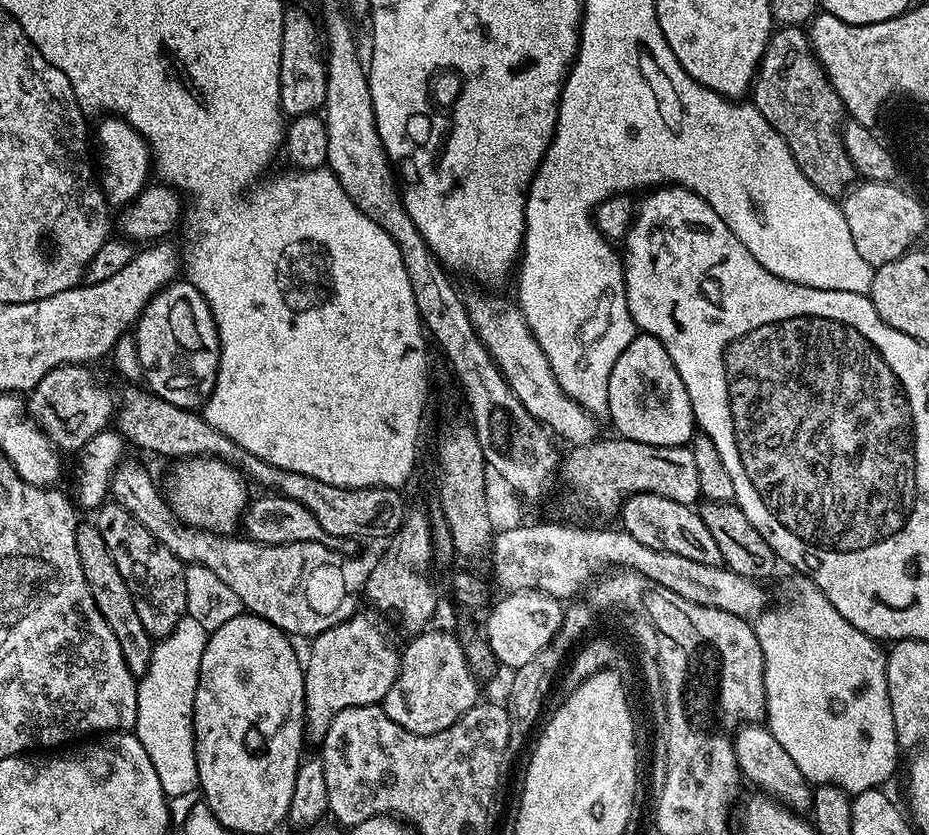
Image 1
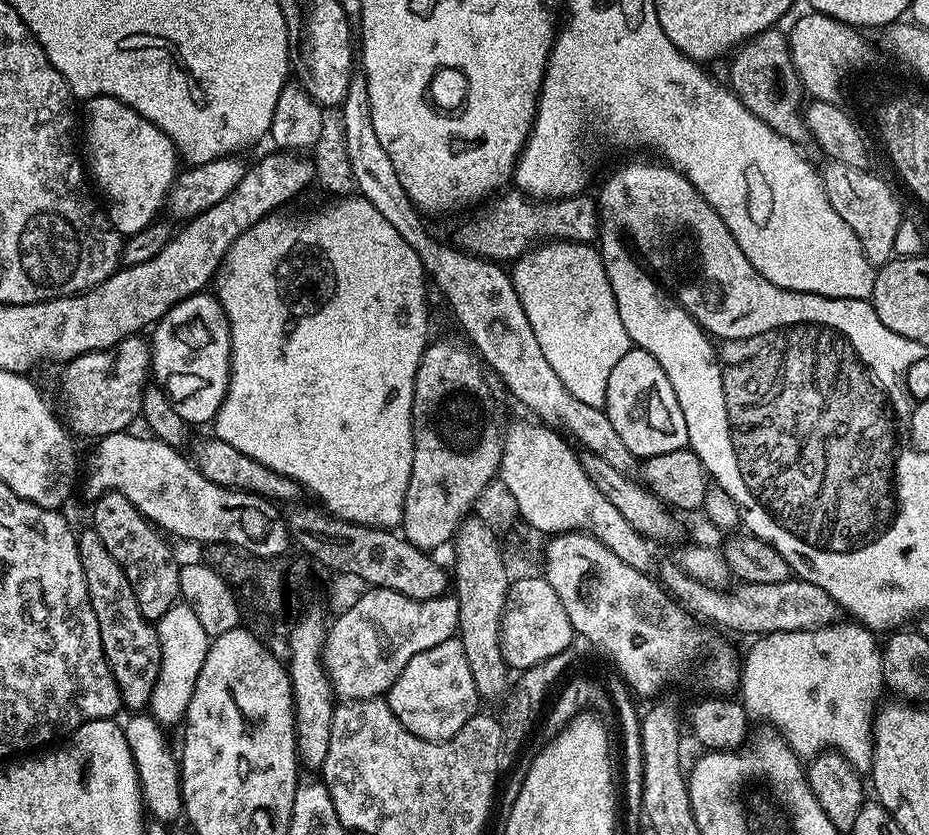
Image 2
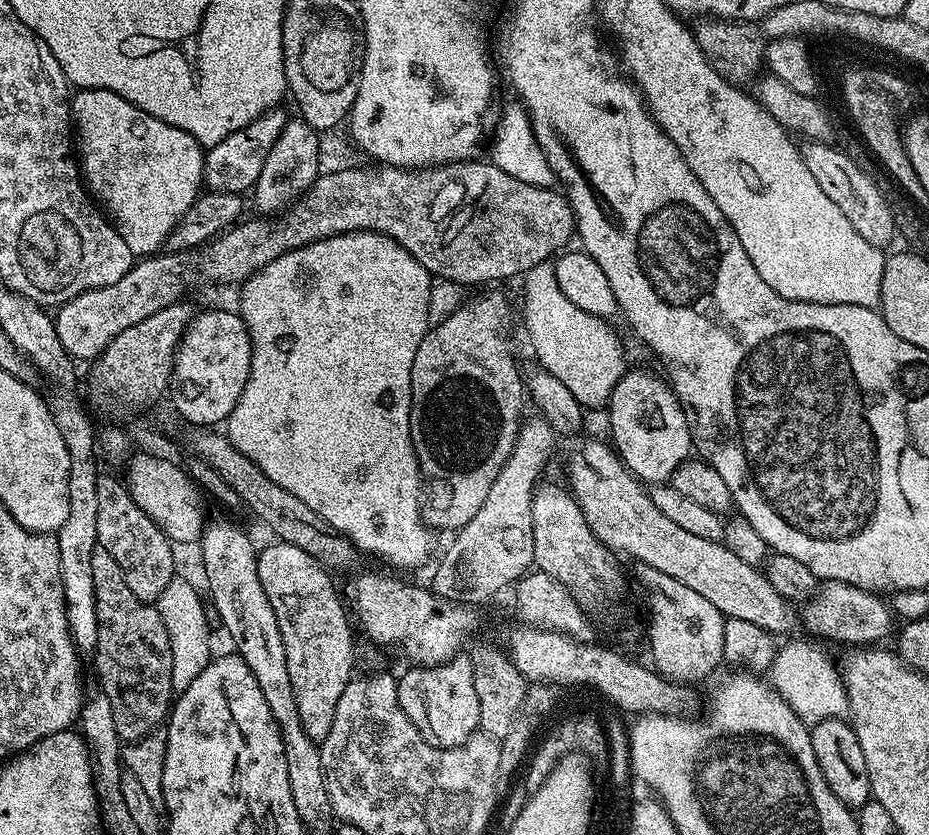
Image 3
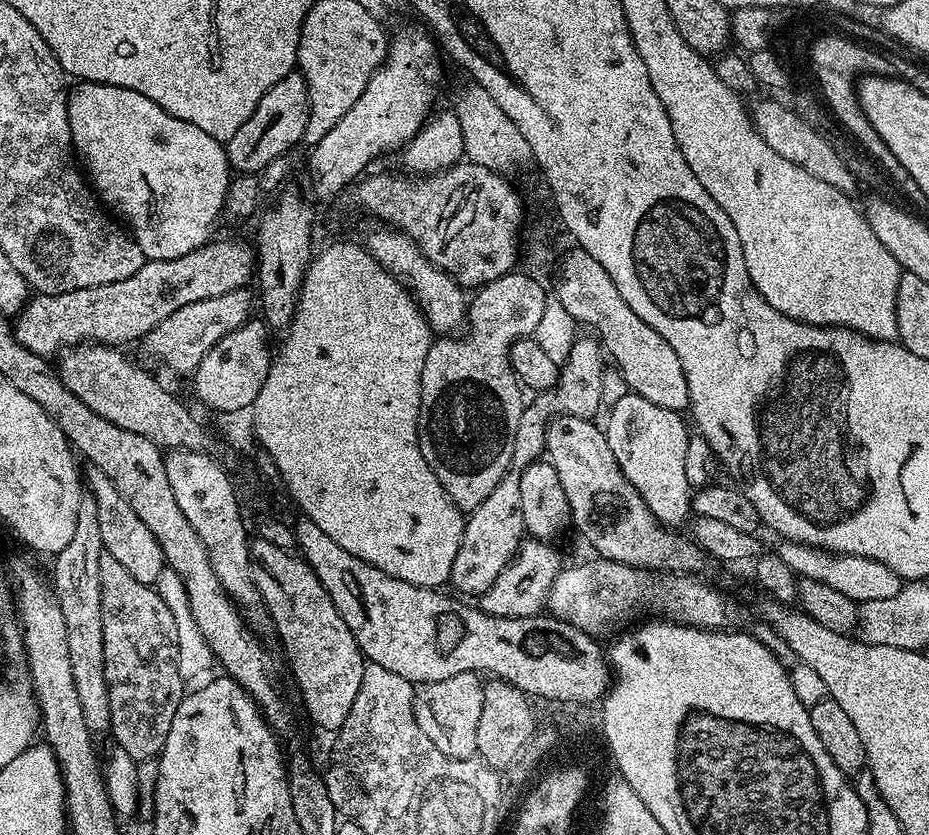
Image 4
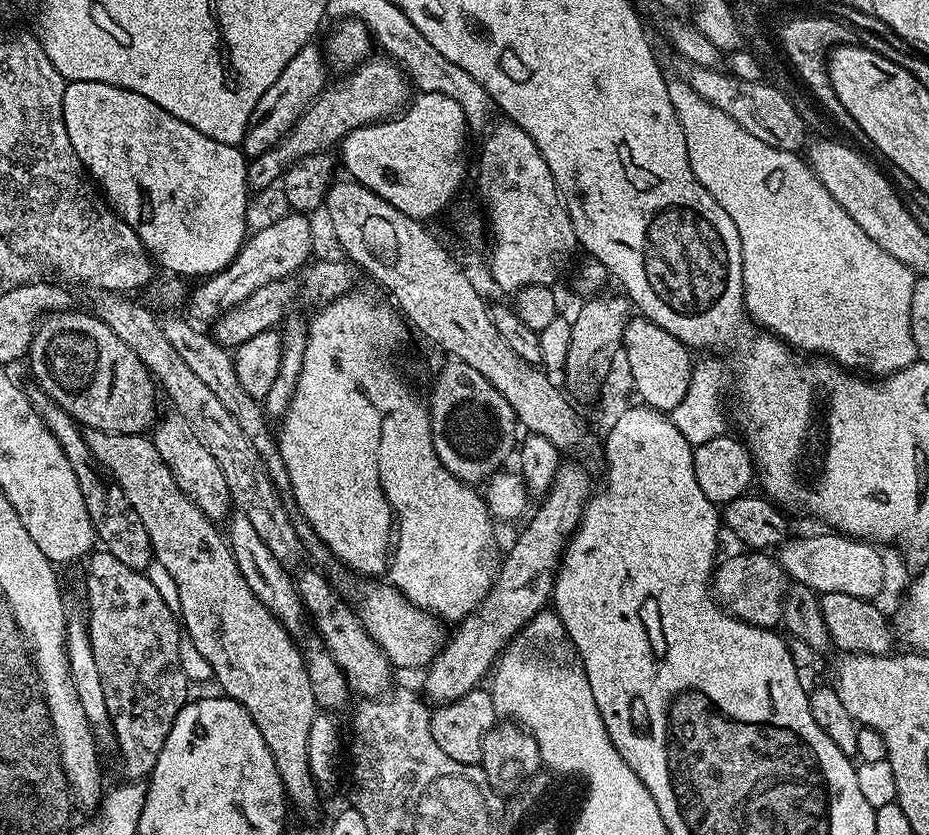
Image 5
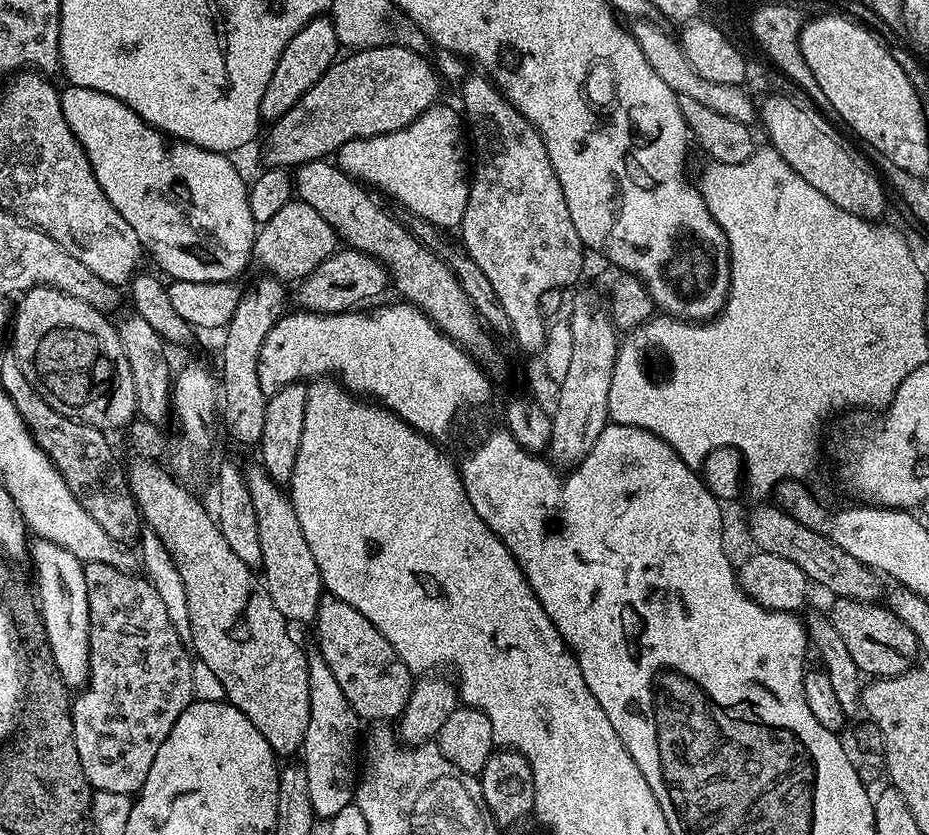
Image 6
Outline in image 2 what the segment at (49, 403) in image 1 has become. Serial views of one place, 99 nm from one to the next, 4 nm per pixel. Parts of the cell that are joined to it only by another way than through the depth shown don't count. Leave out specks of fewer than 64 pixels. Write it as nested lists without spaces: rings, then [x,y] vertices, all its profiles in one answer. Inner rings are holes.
[[[140,334],[128,336],[112,348],[83,352],[67,361],[60,376],[60,396],[64,399],[67,427],[77,437],[101,438],[129,431],[133,427],[131,424],[141,419],[143,390],[149,383],[151,367],[152,349]]]

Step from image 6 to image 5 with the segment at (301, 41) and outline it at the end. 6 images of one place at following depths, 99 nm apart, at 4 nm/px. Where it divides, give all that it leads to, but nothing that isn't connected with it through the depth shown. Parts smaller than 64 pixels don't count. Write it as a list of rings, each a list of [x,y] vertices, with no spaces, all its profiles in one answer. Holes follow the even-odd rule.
[[[305,42],[296,49],[293,56],[288,57],[286,66],[270,82],[270,90],[258,98],[258,106],[254,106],[254,114],[250,114],[250,122],[246,126],[246,134],[242,141],[245,157],[255,158],[270,150],[298,122],[300,115],[312,105],[313,100],[324,91],[325,61],[322,59],[322,48],[319,43]]]

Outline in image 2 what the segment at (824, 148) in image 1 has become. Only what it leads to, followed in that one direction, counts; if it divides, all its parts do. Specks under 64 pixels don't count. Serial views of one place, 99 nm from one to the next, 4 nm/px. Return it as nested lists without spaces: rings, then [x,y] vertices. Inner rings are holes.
[[[776,26],[767,28],[765,32],[758,33],[735,49],[730,56],[732,65],[728,68],[727,83],[742,106],[746,106],[750,114],[754,114],[754,118],[766,122],[770,130],[782,134],[787,140],[800,142],[800,139],[809,135],[802,111],[806,96],[790,58],[788,37],[780,30]]]

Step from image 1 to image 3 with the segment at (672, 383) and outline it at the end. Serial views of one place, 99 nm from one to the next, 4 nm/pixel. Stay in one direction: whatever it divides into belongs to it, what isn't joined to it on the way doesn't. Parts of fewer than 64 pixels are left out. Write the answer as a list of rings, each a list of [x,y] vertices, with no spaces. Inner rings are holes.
[[[625,371],[618,386],[614,386],[607,412],[616,455],[624,461],[629,472],[645,485],[655,486],[671,481],[676,467],[689,459],[694,448],[692,430],[688,427],[685,409],[681,408],[665,381],[663,384],[648,372]]]

